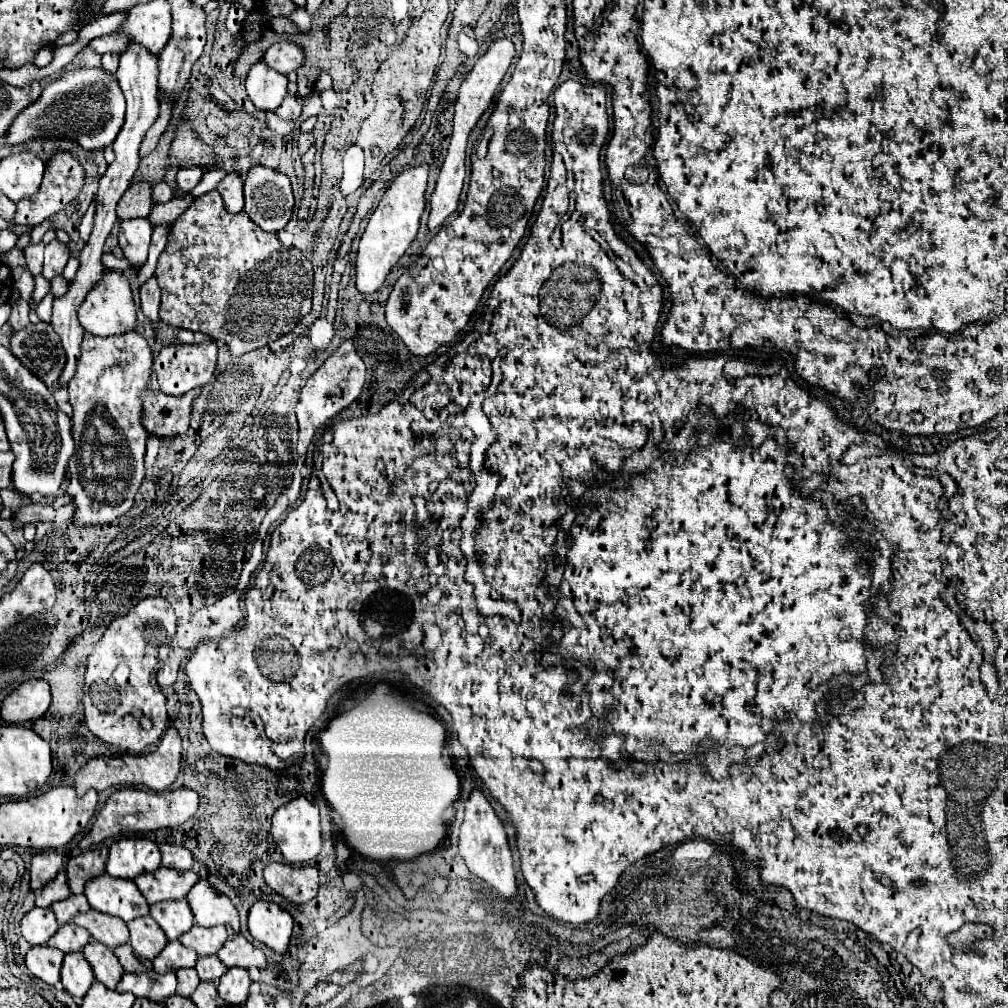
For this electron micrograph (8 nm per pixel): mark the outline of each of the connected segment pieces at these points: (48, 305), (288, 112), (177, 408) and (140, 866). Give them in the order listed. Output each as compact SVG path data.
M48 293L48 295L36 305L36 313L38 313L40 321L50 321L50 317L52 317L52 301L54 301L54 295Z
M286 95L284 101L280 103L280 107L274 109L274 113L280 119L298 119L300 111L302 111L302 97L298 97L298 95Z
M146 387L142 391L142 425L148 435L168 439L184 435L190 427L192 403L200 395L200 389L192 389L186 395L172 397L162 391Z
M122 837L112 843L106 873L112 877L134 879L140 873L160 867L160 849L146 837Z

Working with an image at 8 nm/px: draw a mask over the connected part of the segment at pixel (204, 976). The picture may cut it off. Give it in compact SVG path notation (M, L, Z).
M208 955L208 957L198 957L194 969L200 981L218 981L226 973L228 967L222 965L222 961L218 961L216 955Z

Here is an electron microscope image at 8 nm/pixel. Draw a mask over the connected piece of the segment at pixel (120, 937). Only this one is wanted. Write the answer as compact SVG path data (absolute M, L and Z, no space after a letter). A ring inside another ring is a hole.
M90 909L88 913L80 913L78 917L74 917L74 923L88 929L92 939L104 943L110 949L116 949L128 941L128 927L118 917Z

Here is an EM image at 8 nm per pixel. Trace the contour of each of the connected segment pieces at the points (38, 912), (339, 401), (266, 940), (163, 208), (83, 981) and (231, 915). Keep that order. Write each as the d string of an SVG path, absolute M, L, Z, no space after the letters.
M34 907L22 917L20 929L22 929L22 937L30 945L46 945L46 941L58 931L58 923L52 909Z
M344 341L322 365L320 369L306 381L298 395L298 403L294 407L296 419L298 419L298 429L300 437L304 441L312 441L316 431L326 425L334 415L338 415L342 409L346 409L350 403L354 403L364 387L364 375L366 367L360 355L354 349L352 341Z
M256 901L248 913L250 935L278 953L284 953L288 949L292 923L294 921L288 911L268 901Z
M192 195L170 199L168 203L160 205L160 213L162 215L158 215L158 207L152 207L152 213L150 213L148 219L150 219L150 223L154 227L158 227L158 225L170 225L182 211L188 209L188 205L192 205Z
M82 951L66 953L64 963L62 963L62 985L64 985L64 989L74 999L80 1001L92 983L94 983L94 975L92 975L88 961L82 957Z
M200 879L190 893L186 895L190 909L196 917L196 923L202 927L214 927L214 925L230 925L236 933L240 931L240 921L238 921L238 911L232 905L232 901L218 893L208 881Z

